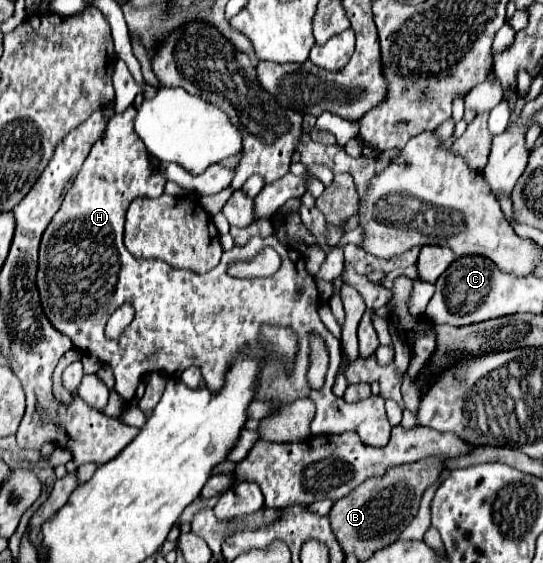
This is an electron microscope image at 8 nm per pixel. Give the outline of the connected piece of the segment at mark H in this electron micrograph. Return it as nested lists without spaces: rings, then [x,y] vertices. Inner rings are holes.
[[[128,107],[122,115],[110,117],[104,135],[92,145],[90,155],[86,157],[78,177],[74,179],[72,187],[68,189],[68,193],[62,201],[62,207],[52,217],[50,225],[46,227],[44,235],[42,235],[40,259],[38,259],[38,289],[40,289],[40,297],[42,297],[42,305],[46,309],[46,315],[50,317],[54,327],[58,327],[62,333],[66,333],[72,339],[76,349],[98,357],[104,365],[110,365],[110,369],[116,377],[114,389],[122,395],[124,401],[130,401],[134,397],[140,377],[144,373],[164,371],[170,377],[174,377],[174,375],[180,377],[180,373],[184,369],[188,369],[190,365],[196,365],[202,369],[202,375],[204,375],[204,381],[206,381],[210,393],[220,393],[222,385],[226,383],[226,369],[230,369],[230,363],[238,357],[238,351],[246,349],[248,345],[250,347],[260,345],[258,337],[262,333],[262,325],[292,329],[298,337],[298,353],[296,353],[292,373],[286,371],[282,357],[276,357],[270,351],[266,351],[266,355],[260,355],[264,359],[260,359],[262,367],[260,367],[258,381],[256,381],[256,385],[258,385],[256,399],[272,403],[274,405],[272,417],[274,417],[274,415],[278,415],[278,411],[282,407],[290,405],[292,401],[296,401],[300,397],[308,397],[316,405],[316,415],[310,423],[310,435],[332,435],[332,433],[356,431],[366,445],[374,445],[374,447],[386,445],[390,439],[390,423],[388,423],[388,417],[384,411],[384,399],[380,395],[372,395],[370,399],[358,401],[358,403],[346,403],[344,397],[336,397],[332,393],[338,363],[342,361],[340,341],[326,329],[326,325],[322,323],[322,319],[318,315],[320,293],[316,289],[314,277],[304,269],[304,265],[302,265],[304,257],[298,251],[294,251],[286,245],[280,245],[272,235],[266,239],[254,237],[254,241],[250,241],[250,245],[224,251],[220,265],[216,265],[212,271],[208,271],[204,275],[174,269],[160,259],[136,259],[134,255],[128,253],[128,249],[124,247],[124,215],[126,215],[128,205],[136,197],[160,197],[164,191],[164,183],[166,183],[166,177],[156,175],[156,169],[150,167],[150,153],[146,153],[146,145],[142,145],[142,139],[134,133],[134,117],[136,117],[134,107]],[[264,247],[274,247],[278,251],[278,255],[282,257],[282,267],[272,277],[236,279],[236,277],[228,275],[230,263],[252,261]],[[124,303],[130,303],[134,307],[134,311],[136,311],[134,321],[126,327],[122,337],[106,339],[104,323],[110,319],[114,309]],[[314,323],[318,323],[318,333],[324,337],[328,351],[330,351],[330,367],[328,367],[326,383],[318,391],[310,389],[310,385],[306,383],[306,363],[308,363],[306,333],[314,327]]]

